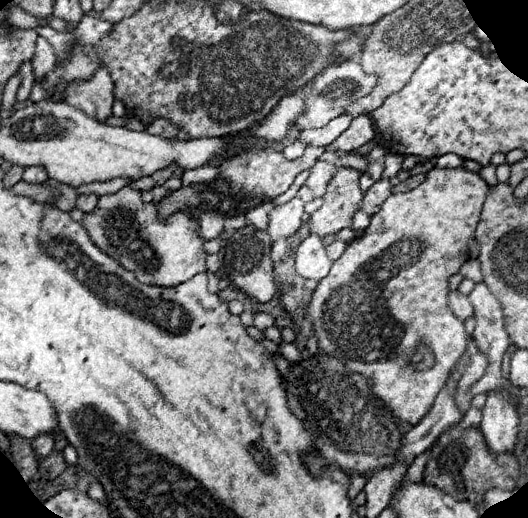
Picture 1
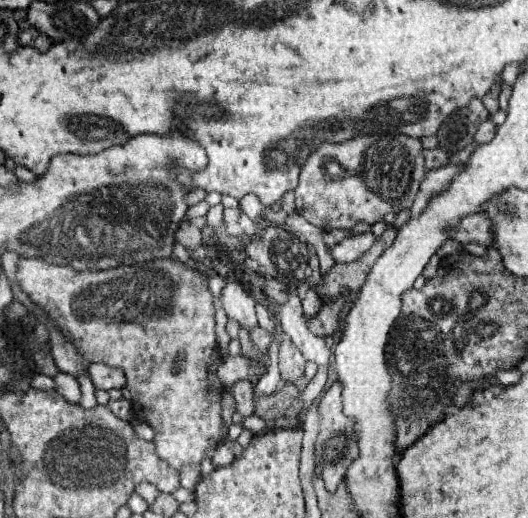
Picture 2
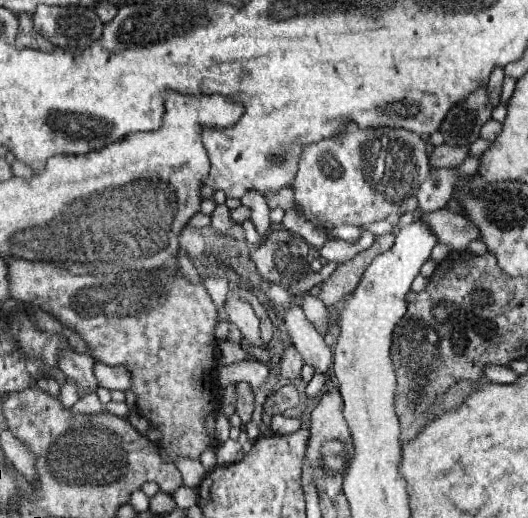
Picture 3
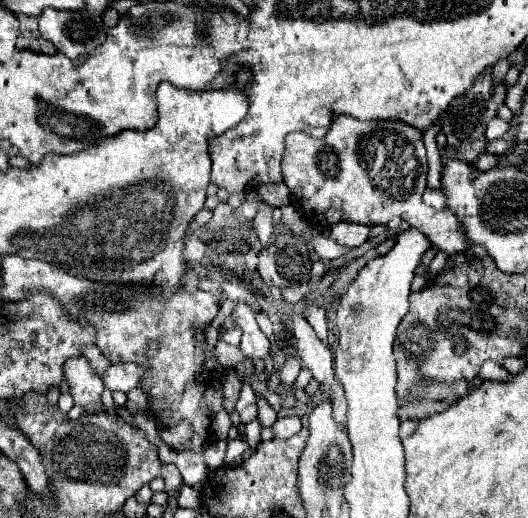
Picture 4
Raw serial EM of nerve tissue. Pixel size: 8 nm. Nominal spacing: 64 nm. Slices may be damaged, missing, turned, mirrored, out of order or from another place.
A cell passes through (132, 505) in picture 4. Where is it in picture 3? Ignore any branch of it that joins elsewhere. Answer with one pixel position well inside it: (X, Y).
(126, 516)

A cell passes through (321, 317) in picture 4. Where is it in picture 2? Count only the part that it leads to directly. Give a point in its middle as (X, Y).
(312, 302)

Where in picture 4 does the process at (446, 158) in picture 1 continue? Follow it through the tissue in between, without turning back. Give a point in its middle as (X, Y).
(235, 448)

